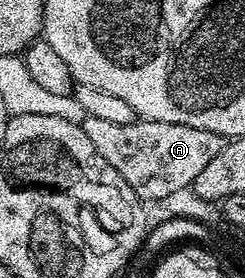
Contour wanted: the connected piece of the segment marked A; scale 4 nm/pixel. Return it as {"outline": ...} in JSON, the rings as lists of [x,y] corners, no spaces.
{"outline":[[[85,117],[81,128],[88,140],[96,147],[96,152],[128,180],[128,184],[143,200],[157,200],[164,196],[172,196],[181,190],[191,189],[200,176],[201,170],[226,147],[227,139],[221,138],[216,132],[204,132],[204,128],[188,128],[188,124],[168,124],[167,122],[147,122],[139,120],[132,124],[107,124],[104,120]]]}

